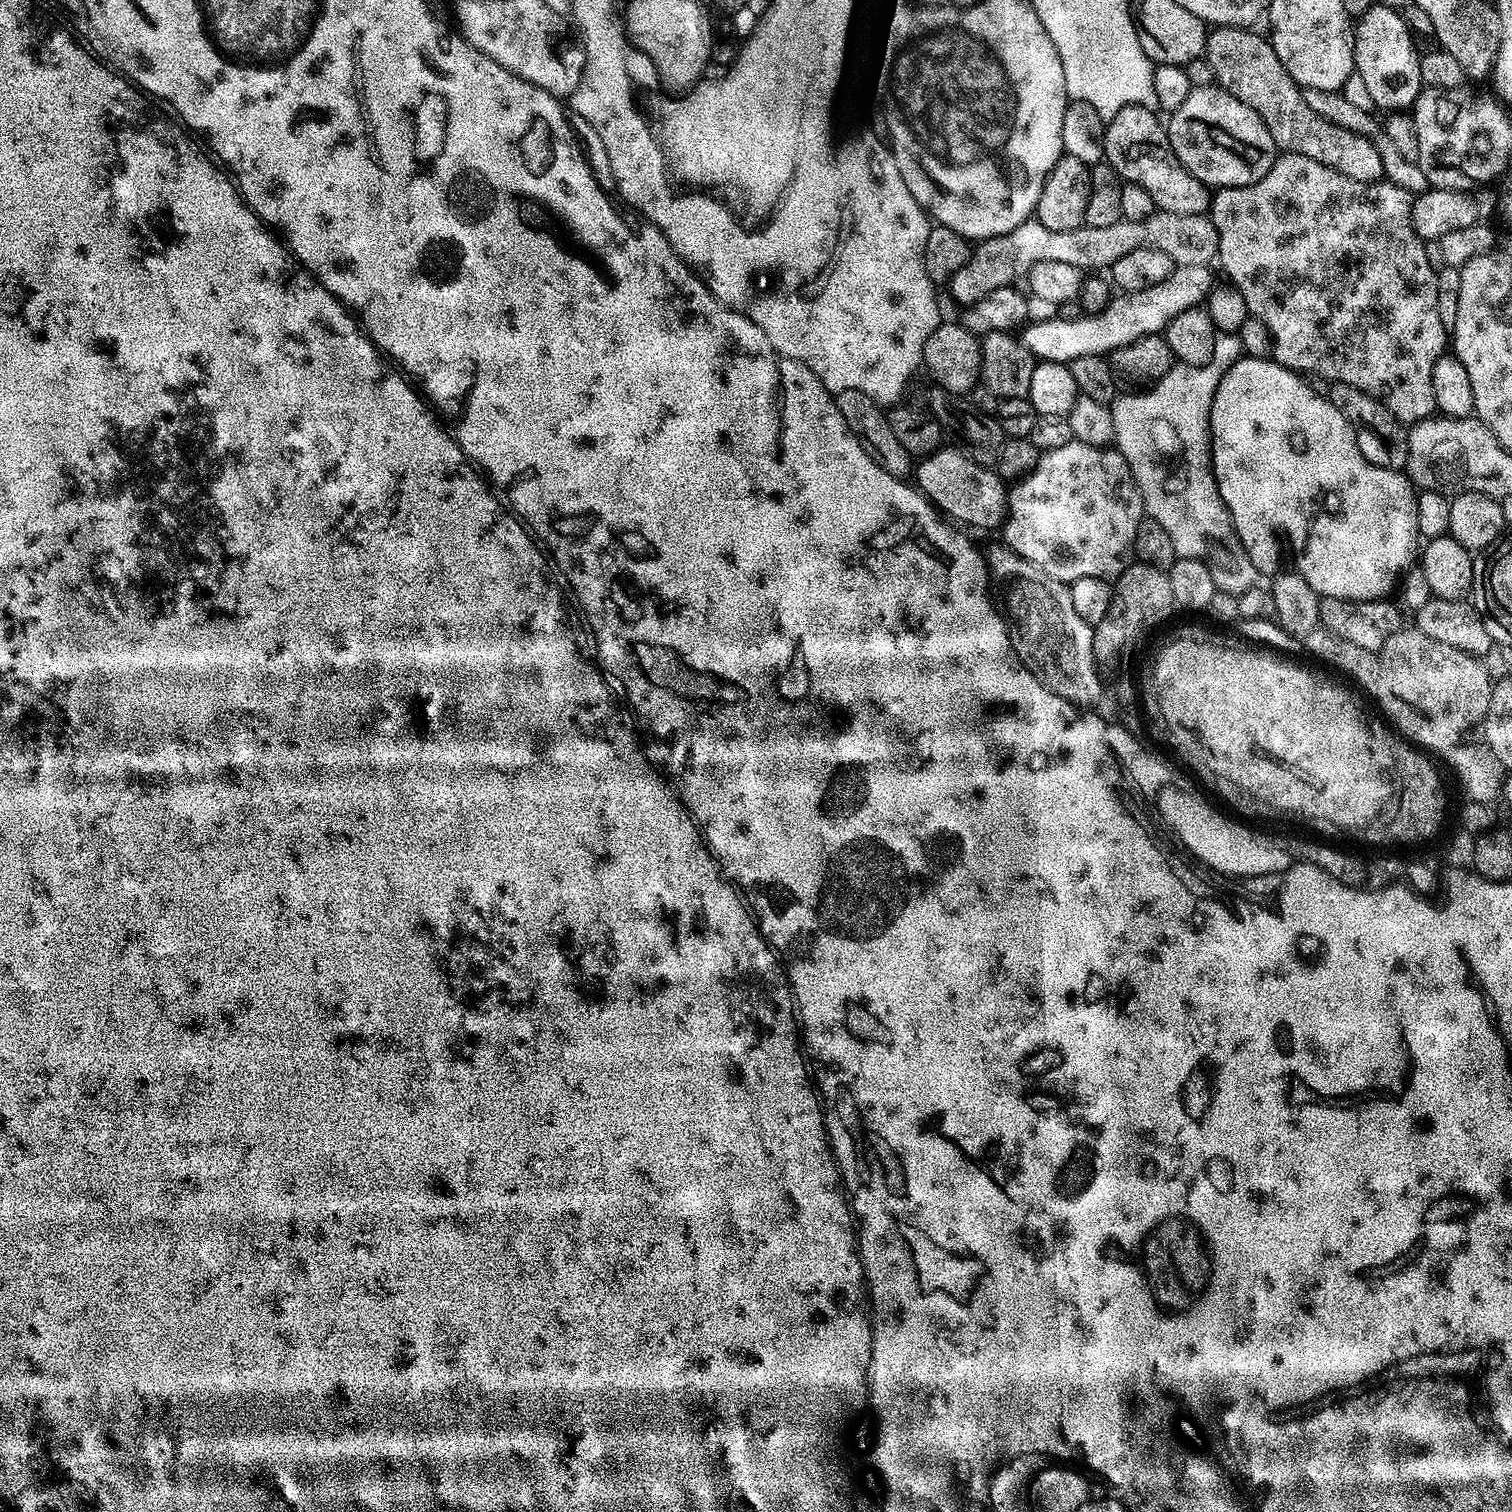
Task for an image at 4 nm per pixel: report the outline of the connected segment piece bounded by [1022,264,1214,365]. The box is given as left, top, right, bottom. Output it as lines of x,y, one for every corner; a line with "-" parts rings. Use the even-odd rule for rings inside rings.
1206,264
1179,265
1170,274
1170,278
1158,282
1158,286
1113,295
1106,310
1094,316
1086,314
1074,322
1062,322
1059,318
1052,318
1052,320
1040,320
1037,324
1029,323
1023,329
1025,332
1022,332
1023,342
1037,361
1049,360
1067,365
1082,354
1107,357
1122,346
1130,346
1130,342
1138,342
1138,338
1163,333
1168,323
1178,318
1178,314
1182,314
1184,310
1201,307
1214,287
1212,270

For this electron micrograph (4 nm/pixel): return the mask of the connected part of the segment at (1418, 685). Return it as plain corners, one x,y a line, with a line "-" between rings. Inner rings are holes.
1404,626
1399,632
1390,634
1390,638
1386,638
1386,646
1382,646
1379,654
1385,657
1385,666
1380,674
1380,697
1387,705
1388,712
1400,722
1400,728
1404,732
1411,733
1416,738
1416,746
1424,750
1433,748
1440,754
1447,753
1449,748
1456,745
1455,739
1460,735
1460,729
1480,716
1484,704
1487,704
1487,693
1494,681
1489,676
1483,659
1462,650
1454,650
1454,646
1446,646
1435,638
1422,634
1415,626

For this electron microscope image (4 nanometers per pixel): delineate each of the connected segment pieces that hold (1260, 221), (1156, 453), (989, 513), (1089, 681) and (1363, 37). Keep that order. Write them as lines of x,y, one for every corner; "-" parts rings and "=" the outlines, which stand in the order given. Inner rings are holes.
1285,152
1277,155
1270,170
1258,182
1250,186
1222,188
1213,195
1210,205
1210,219
1218,230
1218,264
1224,267
1227,279
1233,288
1246,298
1248,314
1266,322
1266,330
1272,335
1272,356
1283,368
1290,368
1297,374
1320,376
1333,384
1346,382
1346,386
1358,386
1366,394
1373,396
1390,414
1394,414
1405,425
1411,426
1417,420
1426,420
1436,412
1434,402
1434,362
1445,355
1450,344
1449,329
1442,326
1442,314
1438,314
1438,278
1436,271
1426,259
1424,241
1416,232
1414,225
1413,193
1402,190
1387,182
1367,184
1354,182
1354,178
1346,178
1346,174
1338,174
1338,170
1330,170
1330,166
1322,166
1322,162
1314,162
1314,158
1302,158
1302,154
=
1220,334
1214,342
1214,358
1206,366
1190,366
1179,362
1172,369
1151,385
1149,392
1140,392
1137,396
1117,395
1110,407
1114,418
1114,447
1126,458
1130,474
1140,491
1145,513
1158,522
1158,526
1170,534
1174,542
1177,557
1185,556
1200,560
1214,578
1217,589
1222,592
1242,593
1251,588
1263,588
1264,577
1250,562
1242,542
1237,538
1228,508
1218,494
1216,479
1212,473
1212,435
1210,434
1210,410
1214,394
1230,366
1244,356
1244,347
1239,335
=
937,448
915,465
915,476
915,487
923,492
945,517
951,518
957,525
969,524
972,528
996,529
1003,525
1008,514
1009,493
1005,481
1001,480
1000,475
991,467
974,462
959,448
=
997,542
988,554
986,552
986,575
990,581
991,595
994,597
994,607
1004,618
1010,642
1018,658
1032,671
1034,678
1038,678
1038,682
1042,682
1050,691
1066,698
1071,704
1081,706
1085,700
1095,699
1099,689
1096,676
1093,675
1098,669
1091,649
1094,628
1093,625
1082,622
1082,617
1074,611
1069,585
1050,578
1050,574
1038,570
1038,566
1026,562
1000,542
=
1373,3
1372,8
1355,21
1354,71
1362,74
1377,109
1408,110
1420,97
1420,61
1415,42
1414,34
1408,29
1403,15
1397,9
1389,8
1387,3

